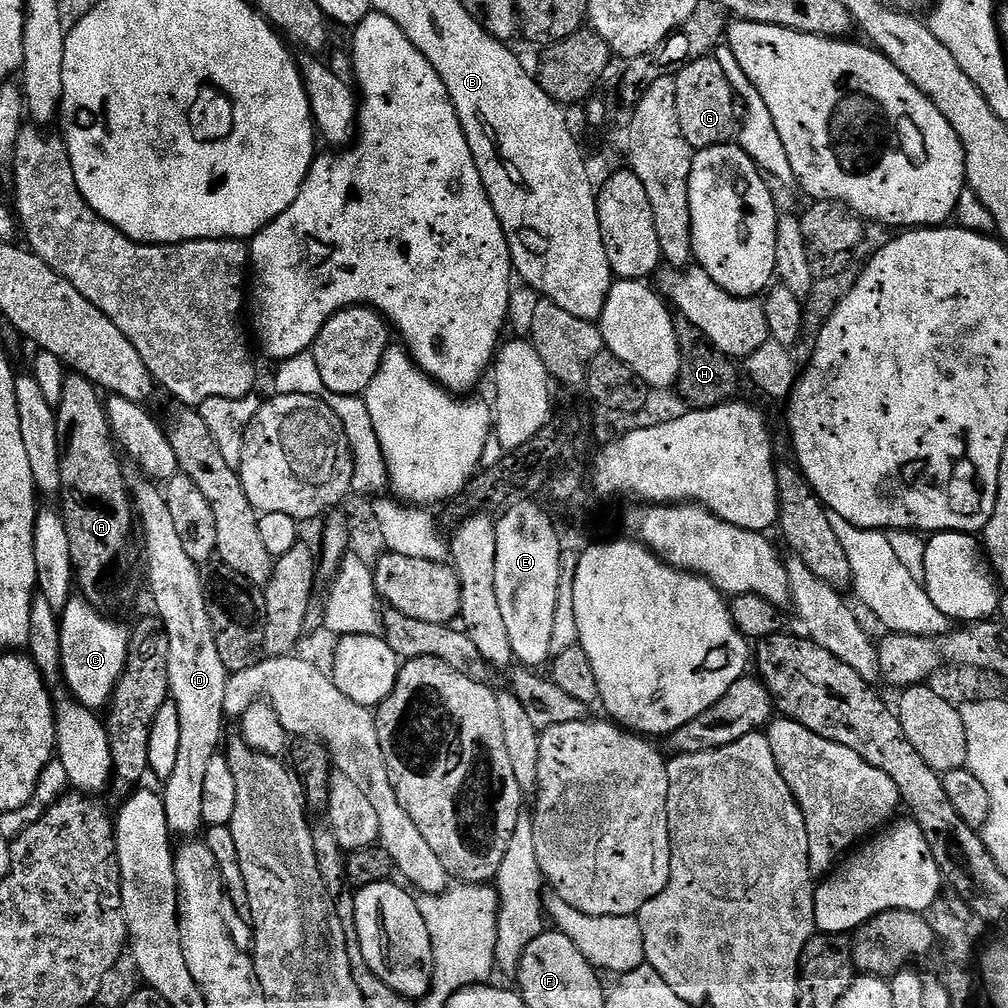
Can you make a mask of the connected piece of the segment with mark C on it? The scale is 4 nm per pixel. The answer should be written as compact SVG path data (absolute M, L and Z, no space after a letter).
M83 598L69 600L60 616L60 667L63 677L72 680L75 699L93 710L107 709L112 691L128 664L129 629L115 624L108 616L111 615L95 608Z

